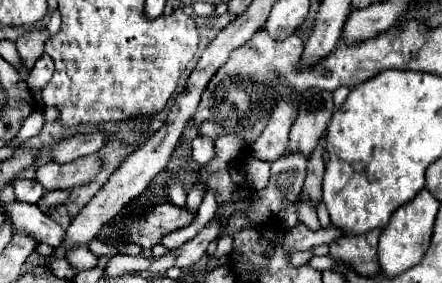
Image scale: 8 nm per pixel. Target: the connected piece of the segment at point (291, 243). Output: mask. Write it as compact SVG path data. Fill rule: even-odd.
M304 223L292 227L292 229L286 229L286 237L284 237L284 247L294 253L294 251L302 251L302 249L312 249L316 245L322 245L322 243L332 243L336 241L338 237L342 237L342 229L330 225L330 227L320 227L318 231L310 231Z

